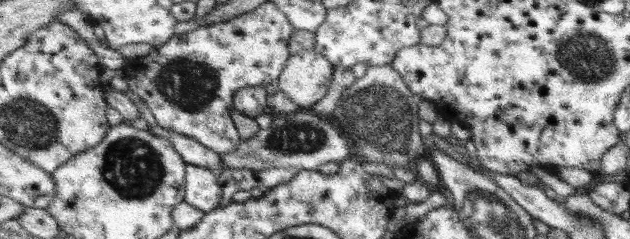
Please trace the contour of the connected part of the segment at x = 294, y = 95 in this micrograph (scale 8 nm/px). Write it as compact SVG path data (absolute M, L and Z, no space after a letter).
M316 49L303 50L289 58L288 66L279 78L281 83L278 88L285 91L293 101L302 106L303 110L310 110L312 106L321 102L329 94L336 68L329 57L317 52Z

